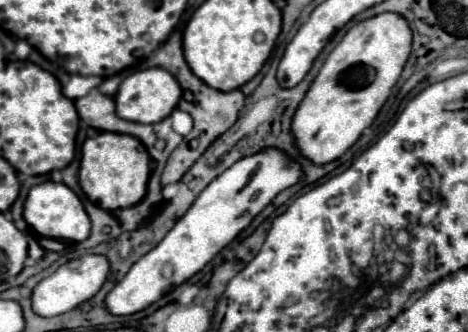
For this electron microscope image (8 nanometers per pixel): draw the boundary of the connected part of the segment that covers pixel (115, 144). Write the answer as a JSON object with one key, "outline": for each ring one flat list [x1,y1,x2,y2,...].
{"outline":[[101,132,81,145,78,172,79,186,85,196,103,210,119,210,135,206,143,200,149,182,149,154,139,138,129,134]]}

